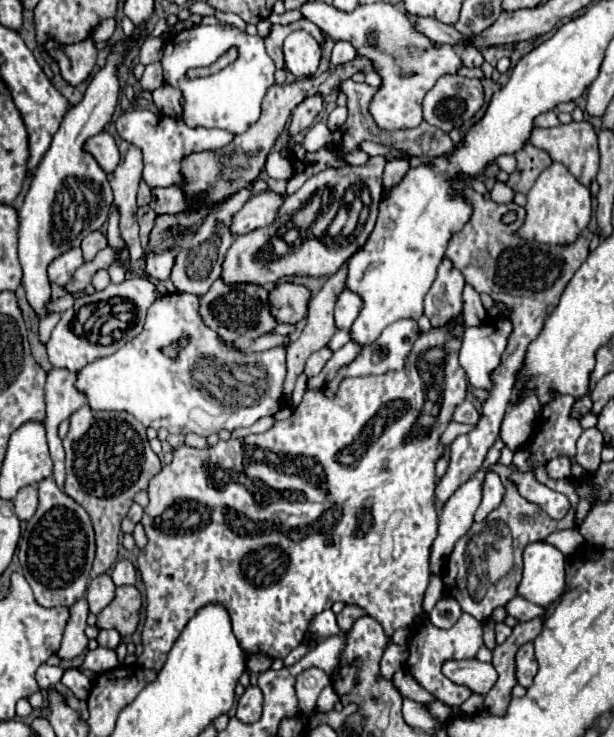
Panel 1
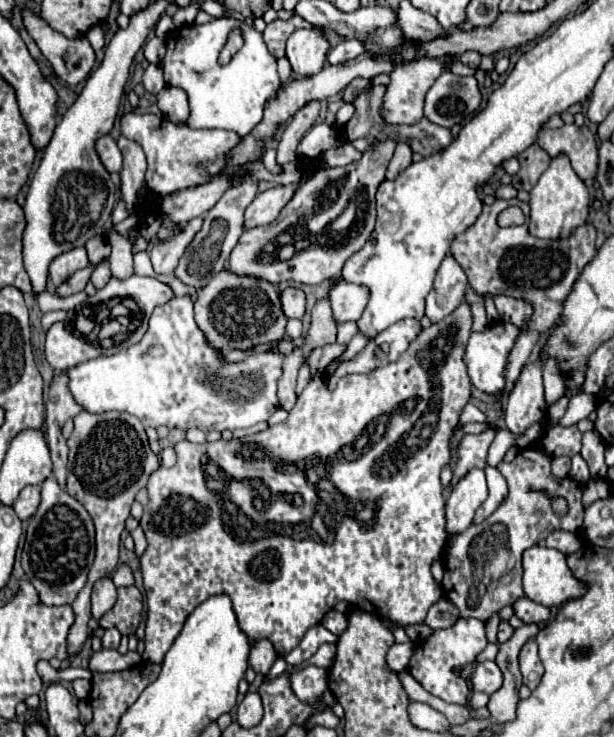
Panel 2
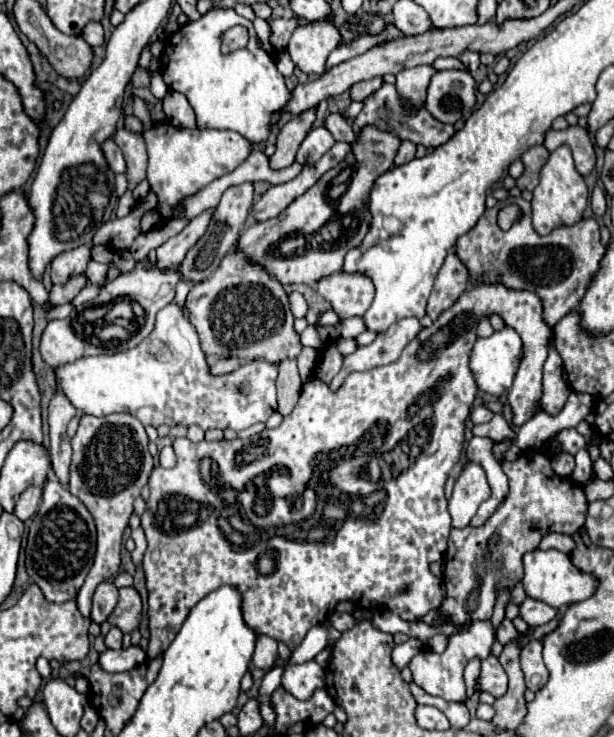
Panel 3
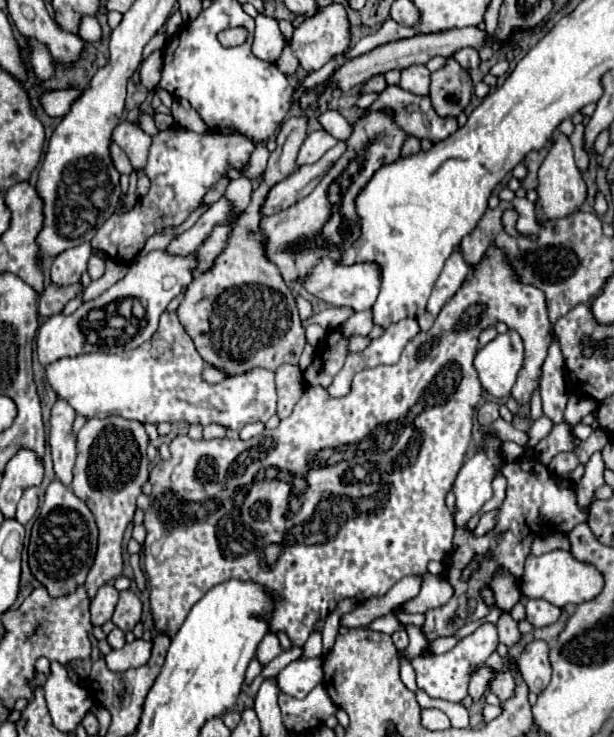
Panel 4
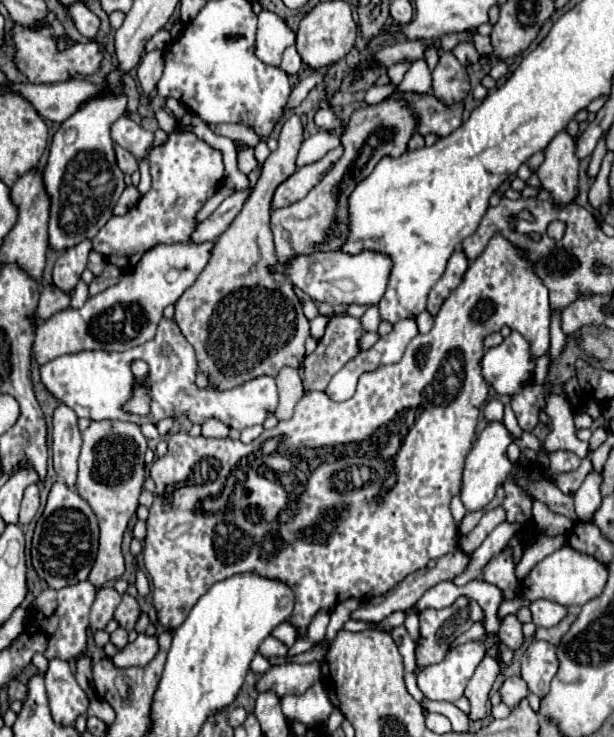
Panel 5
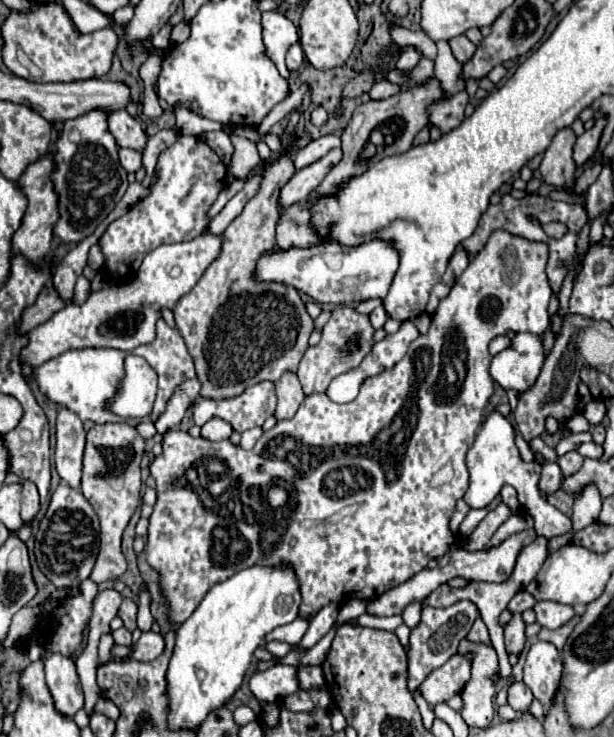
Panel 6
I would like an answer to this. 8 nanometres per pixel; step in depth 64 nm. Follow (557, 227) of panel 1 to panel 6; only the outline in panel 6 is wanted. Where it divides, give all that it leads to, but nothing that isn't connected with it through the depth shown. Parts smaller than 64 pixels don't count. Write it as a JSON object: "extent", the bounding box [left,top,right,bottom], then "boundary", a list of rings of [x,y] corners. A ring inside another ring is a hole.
{"extent":[540,128,576,188],"boundary":[[[562,128],[556,132],[540,164],[540,174],[546,184],[554,184],[558,188],[574,186],[574,170],[576,170],[576,164],[572,160],[574,142],[576,134],[572,128]]]}

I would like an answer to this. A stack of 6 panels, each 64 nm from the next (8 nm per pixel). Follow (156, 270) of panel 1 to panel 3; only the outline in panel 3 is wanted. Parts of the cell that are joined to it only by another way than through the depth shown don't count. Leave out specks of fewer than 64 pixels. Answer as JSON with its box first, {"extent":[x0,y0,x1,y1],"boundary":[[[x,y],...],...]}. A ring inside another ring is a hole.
{"extent":[156,208,216,268],"boundary":[[[210,208],[206,212],[202,212],[200,216],[190,220],[190,226],[186,226],[180,234],[176,234],[174,238],[170,238],[166,244],[162,244],[156,254],[160,260],[160,268],[176,268],[186,252],[200,240],[200,236],[204,236],[204,232],[208,230],[208,224],[212,222],[216,208]]]}

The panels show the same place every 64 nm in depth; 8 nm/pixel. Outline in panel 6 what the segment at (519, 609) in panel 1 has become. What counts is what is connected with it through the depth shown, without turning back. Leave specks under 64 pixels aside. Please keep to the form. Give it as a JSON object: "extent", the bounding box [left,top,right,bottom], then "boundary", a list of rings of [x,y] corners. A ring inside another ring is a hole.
{"extent":[534,602,576,630],"boundary":[[[538,602],[534,606],[534,612],[538,618],[538,624],[542,628],[550,628],[550,630],[564,626],[566,622],[570,622],[576,616],[572,606],[558,604],[558,602]]]}

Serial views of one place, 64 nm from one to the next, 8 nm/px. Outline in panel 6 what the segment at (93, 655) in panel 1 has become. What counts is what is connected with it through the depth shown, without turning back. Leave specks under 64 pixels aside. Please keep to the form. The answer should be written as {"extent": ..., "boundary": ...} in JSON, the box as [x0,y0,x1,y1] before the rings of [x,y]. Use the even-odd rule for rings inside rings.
{"extent":[130,632,164,662],"boundary":[[[144,632],[142,638],[134,644],[134,652],[130,654],[130,658],[148,662],[158,658],[162,652],[164,652],[164,636],[156,632]]]}

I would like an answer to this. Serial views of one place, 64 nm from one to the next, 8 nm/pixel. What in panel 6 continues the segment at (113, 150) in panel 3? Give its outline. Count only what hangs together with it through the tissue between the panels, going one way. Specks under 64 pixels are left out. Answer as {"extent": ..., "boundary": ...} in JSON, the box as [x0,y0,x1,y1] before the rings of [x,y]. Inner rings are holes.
{"extent":[120,148,142,172],"boundary":[[[120,148],[120,164],[128,172],[136,172],[142,168],[142,152],[132,150],[132,148]]]}

